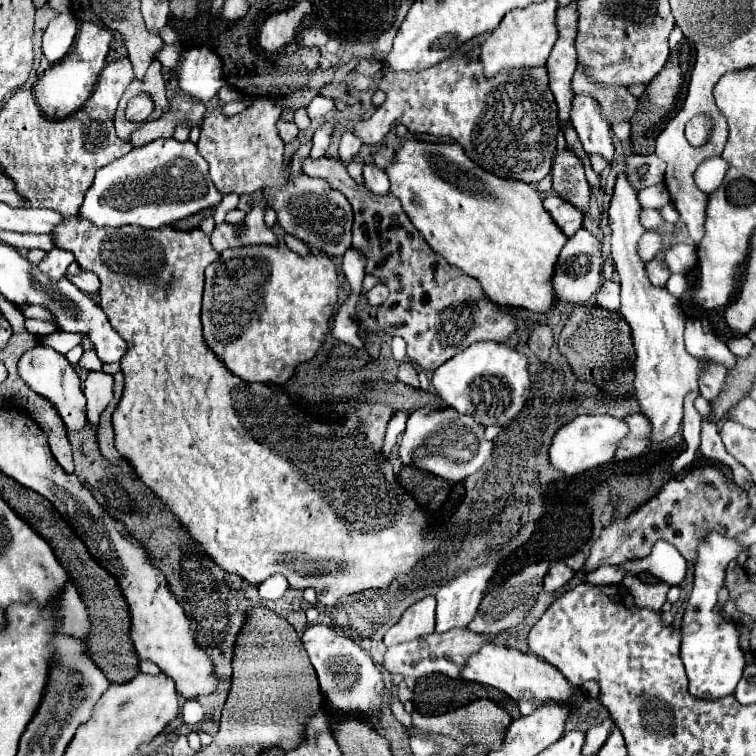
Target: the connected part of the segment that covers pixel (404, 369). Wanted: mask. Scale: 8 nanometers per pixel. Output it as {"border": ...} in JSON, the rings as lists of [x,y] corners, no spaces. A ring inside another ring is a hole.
{"border":[[[402,363],[400,369],[398,369],[398,381],[418,389],[418,371],[416,371],[416,367],[412,363]]]}

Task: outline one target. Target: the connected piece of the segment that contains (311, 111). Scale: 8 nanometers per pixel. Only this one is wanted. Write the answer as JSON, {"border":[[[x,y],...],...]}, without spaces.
{"border":[[[314,97],[308,105],[306,105],[306,113],[310,119],[320,119],[324,117],[328,111],[334,109],[334,101],[326,99],[326,97]]]}

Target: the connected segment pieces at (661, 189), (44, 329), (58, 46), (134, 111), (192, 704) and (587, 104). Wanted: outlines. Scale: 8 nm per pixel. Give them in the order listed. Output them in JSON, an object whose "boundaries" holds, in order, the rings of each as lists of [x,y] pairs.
{"boundaries":[[[[658,183],[654,187],[648,187],[648,189],[642,189],[640,191],[640,203],[644,207],[654,207],[654,209],[660,209],[664,205],[670,203],[670,195],[668,195],[668,189],[664,183]]],[[[26,319],[26,329],[28,329],[28,333],[34,333],[34,335],[48,335],[56,327],[46,319]]],[[[62,13],[62,15],[56,15],[48,27],[46,27],[46,33],[42,37],[42,51],[44,51],[44,57],[50,61],[50,63],[56,63],[60,61],[70,45],[74,43],[74,37],[78,33],[78,21],[72,13]]],[[[140,95],[140,97],[136,97],[136,99],[132,99],[132,101],[128,103],[126,117],[128,117],[130,121],[138,121],[138,123],[142,123],[142,121],[148,121],[152,109],[154,109],[152,99],[150,99],[148,95]]],[[[186,701],[182,707],[182,721],[188,725],[200,725],[206,721],[206,711],[198,701]]],[[[576,95],[572,105],[572,123],[576,133],[580,135],[580,141],[584,145],[584,151],[588,155],[602,155],[608,161],[614,157],[614,145],[610,135],[610,125],[602,115],[602,107],[598,101],[590,95]]]]}

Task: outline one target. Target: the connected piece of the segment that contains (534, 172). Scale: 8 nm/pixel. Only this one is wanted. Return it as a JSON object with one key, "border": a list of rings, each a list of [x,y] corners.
{"border":[[[452,55],[426,71],[388,73],[380,79],[378,87],[386,93],[386,101],[374,111],[370,119],[360,121],[354,127],[354,135],[360,137],[366,145],[380,143],[390,129],[404,125],[410,133],[434,133],[438,137],[448,135],[458,145],[462,145],[474,163],[498,177],[514,177],[526,183],[538,183],[552,169],[560,125],[558,107],[548,87],[546,67],[528,67],[528,71],[500,71],[500,75],[484,79],[484,67],[480,67],[480,59],[470,59],[468,55]]]}

